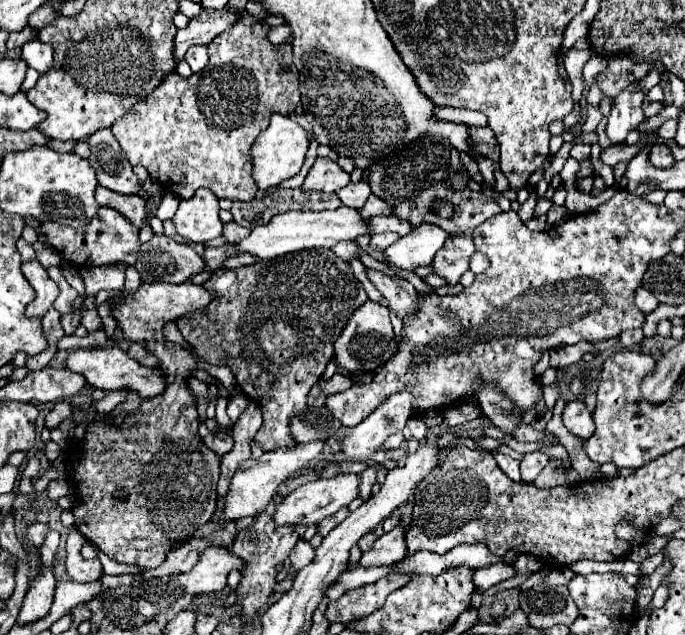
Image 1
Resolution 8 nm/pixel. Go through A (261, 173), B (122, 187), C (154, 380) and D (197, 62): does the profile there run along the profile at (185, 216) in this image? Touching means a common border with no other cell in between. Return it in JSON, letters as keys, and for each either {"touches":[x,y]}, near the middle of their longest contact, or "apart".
{"A":"apart","B":"apart","C":"apart","D":"apart"}

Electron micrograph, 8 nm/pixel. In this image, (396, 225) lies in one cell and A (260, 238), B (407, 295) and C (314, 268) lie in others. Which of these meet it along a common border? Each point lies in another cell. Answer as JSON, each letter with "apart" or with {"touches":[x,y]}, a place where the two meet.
{"A":{"touches":[367,227]},"B":"apart","C":"apart"}

